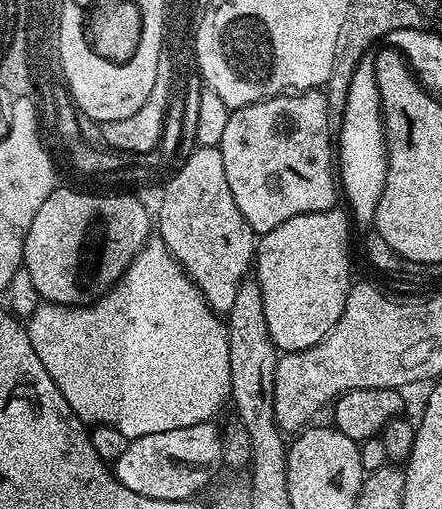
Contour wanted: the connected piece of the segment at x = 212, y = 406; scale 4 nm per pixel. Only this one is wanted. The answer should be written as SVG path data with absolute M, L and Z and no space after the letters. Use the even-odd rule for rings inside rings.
M152 237L147 240L144 247L133 257L131 264L125 269L123 276L106 291L100 299L86 305L72 305L62 307L59 303L40 302L39 307L31 318L26 320L25 326L29 333L29 341L33 345L33 353L41 357L41 365L45 365L45 373L53 377L53 385L69 401L73 413L88 425L102 425L116 427L127 440L140 439L149 433L165 433L169 429L185 429L189 425L210 423L215 414L228 402L231 393L231 374L229 373L229 341L224 320L205 301L205 297L197 289L180 263L171 256L163 240Z

